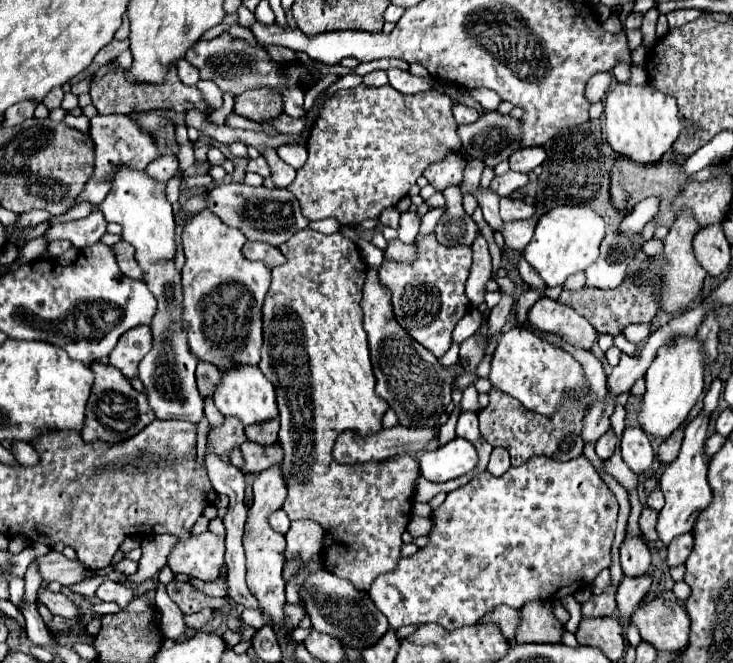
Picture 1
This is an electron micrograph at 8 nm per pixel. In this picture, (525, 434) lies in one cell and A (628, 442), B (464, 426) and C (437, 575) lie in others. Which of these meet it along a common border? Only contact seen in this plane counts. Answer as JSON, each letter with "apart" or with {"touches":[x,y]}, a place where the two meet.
{"A":"apart","B":{"touches":[478,422]},"C":{"touches":[547,457]}}

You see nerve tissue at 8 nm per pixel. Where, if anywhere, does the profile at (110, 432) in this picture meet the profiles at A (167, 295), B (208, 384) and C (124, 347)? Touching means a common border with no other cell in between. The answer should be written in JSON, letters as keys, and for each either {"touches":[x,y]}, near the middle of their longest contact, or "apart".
{"A":{"touches":[150,406]},"B":"apart","C":{"touches":[119,372]}}

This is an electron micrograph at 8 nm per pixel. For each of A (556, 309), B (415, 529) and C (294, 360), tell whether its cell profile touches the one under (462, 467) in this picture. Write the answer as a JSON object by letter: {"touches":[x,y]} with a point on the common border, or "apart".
{"A":"apart","B":"apart","C":{"touches":[419,466]}}

